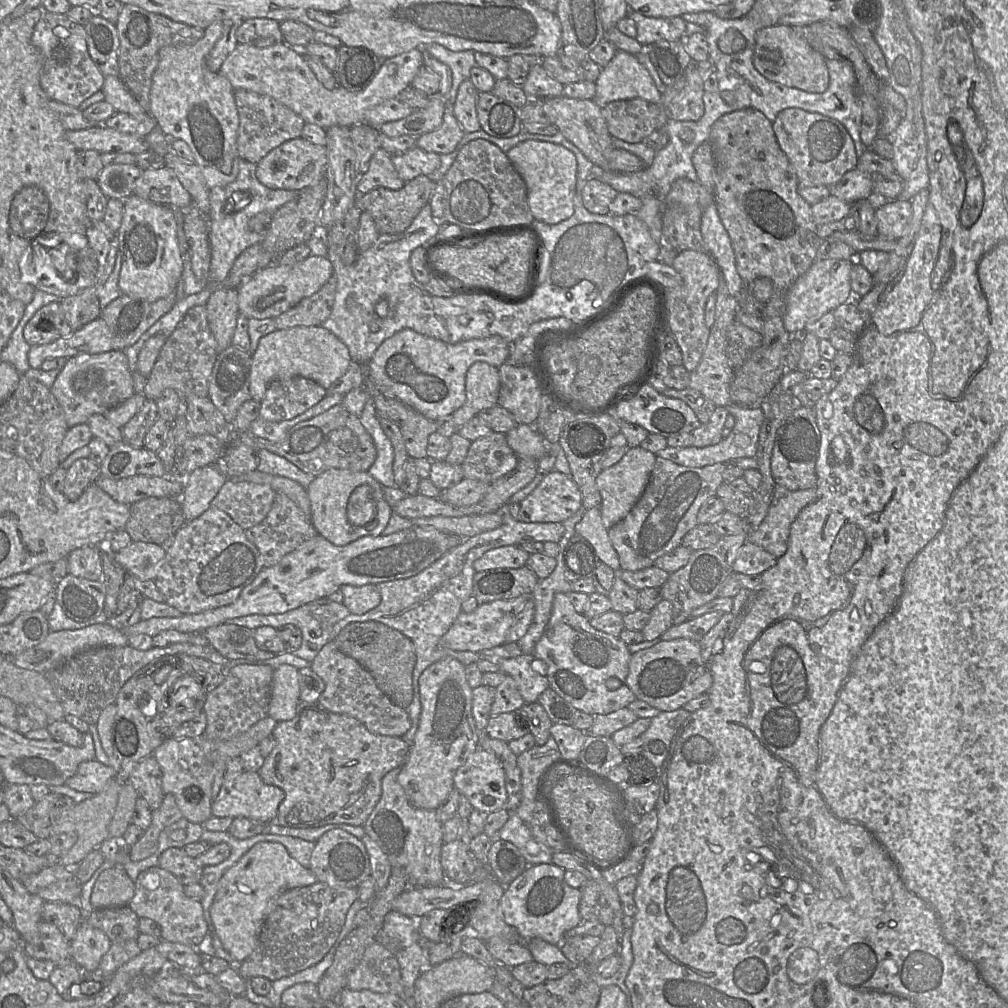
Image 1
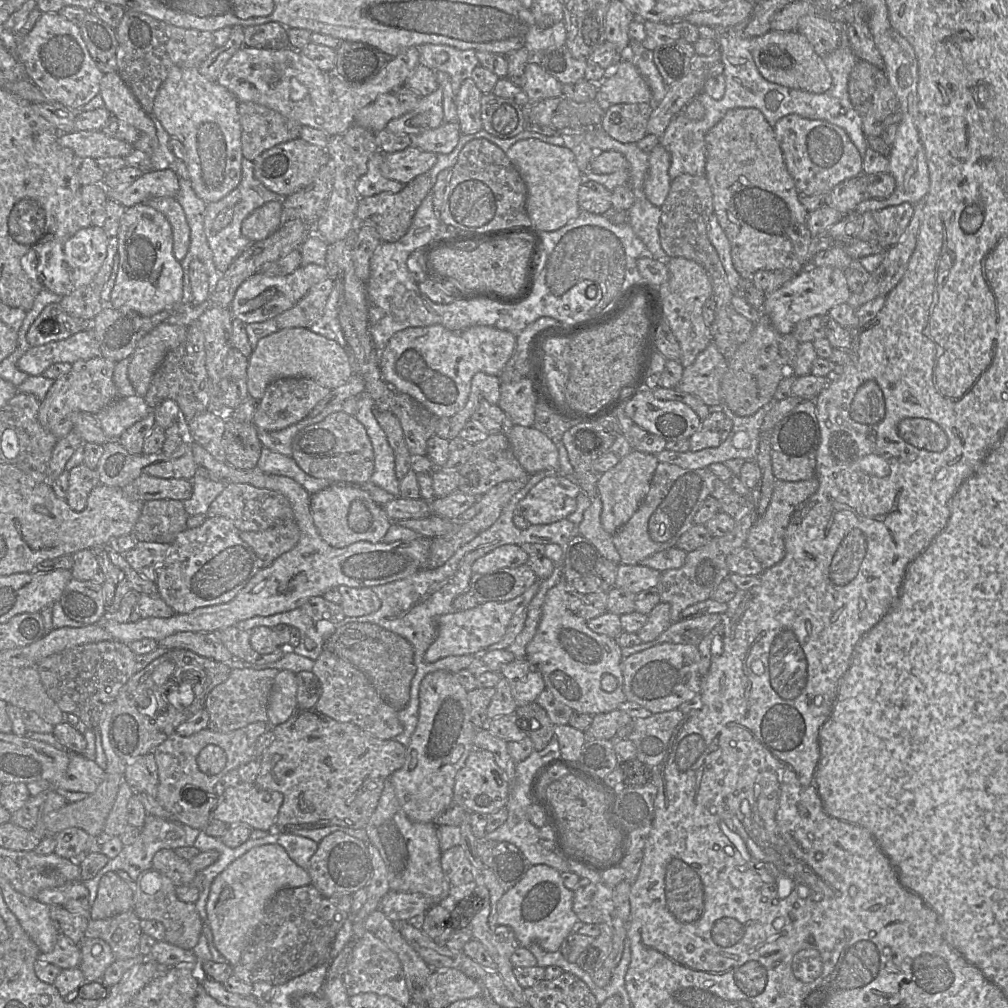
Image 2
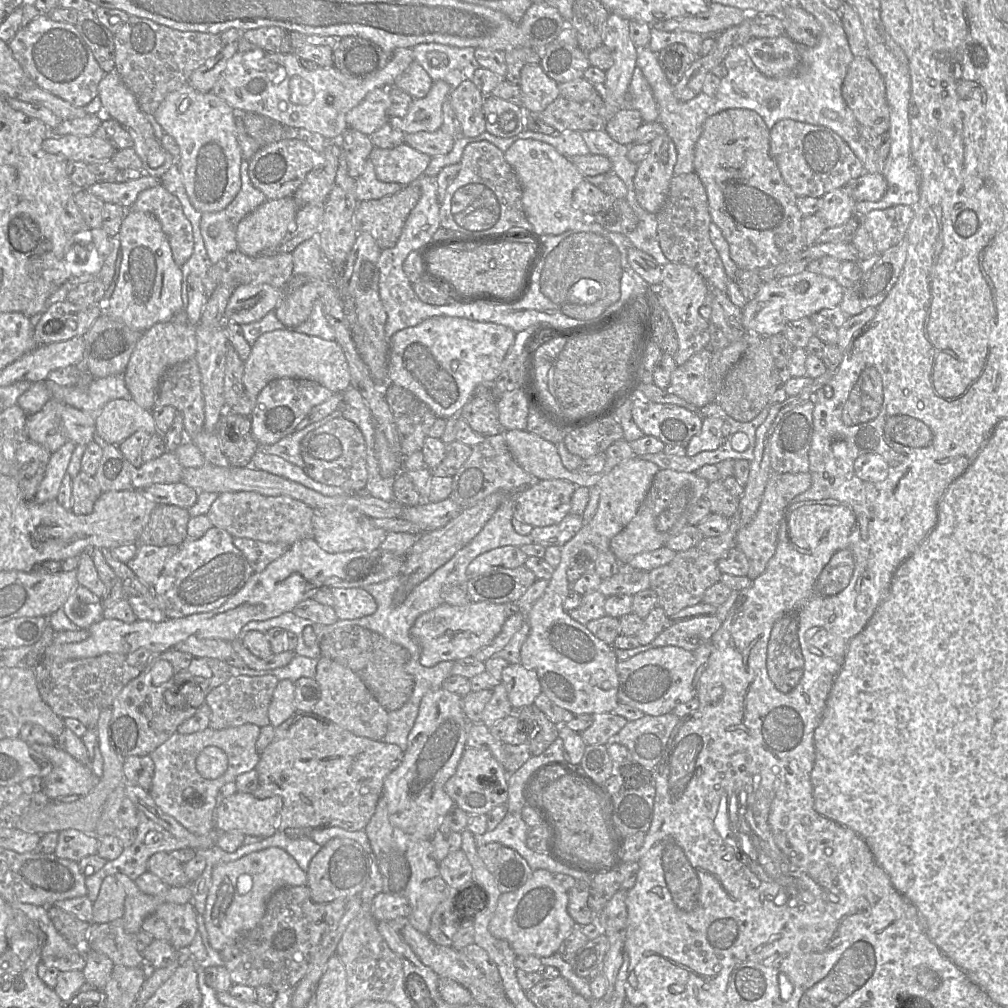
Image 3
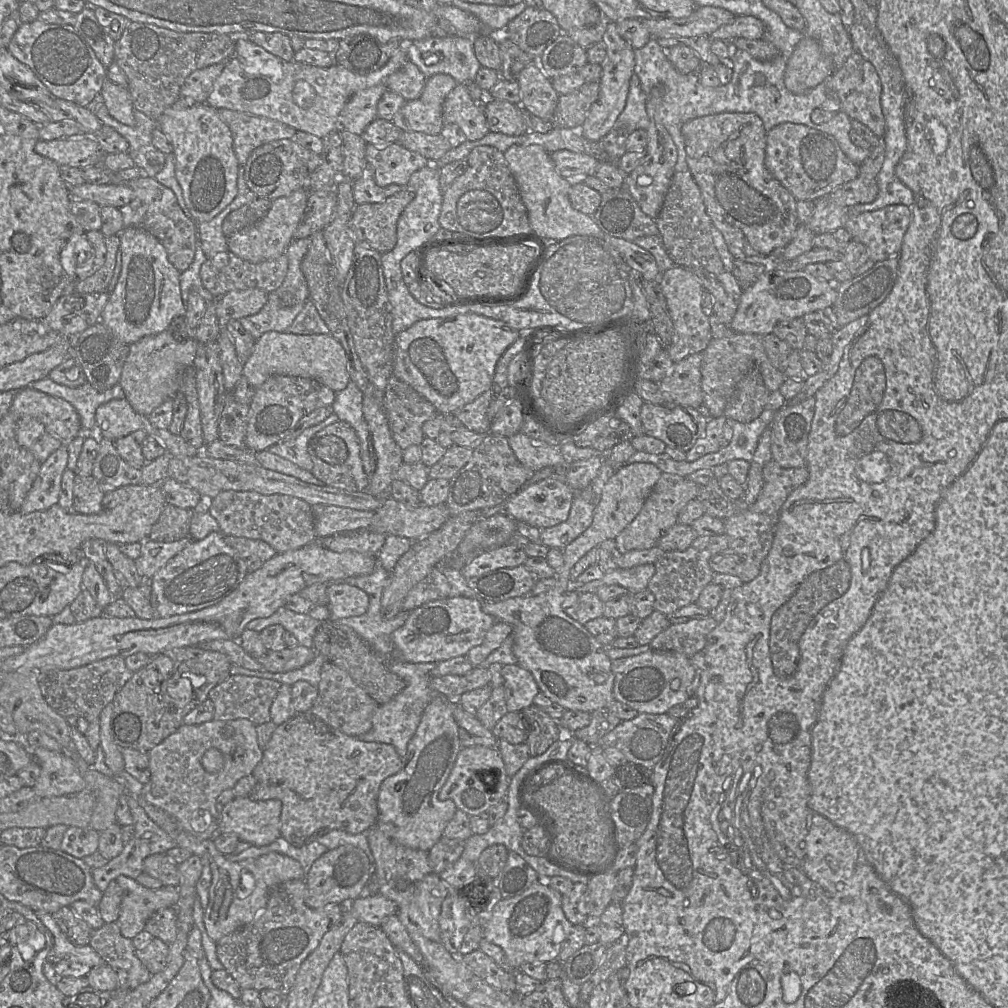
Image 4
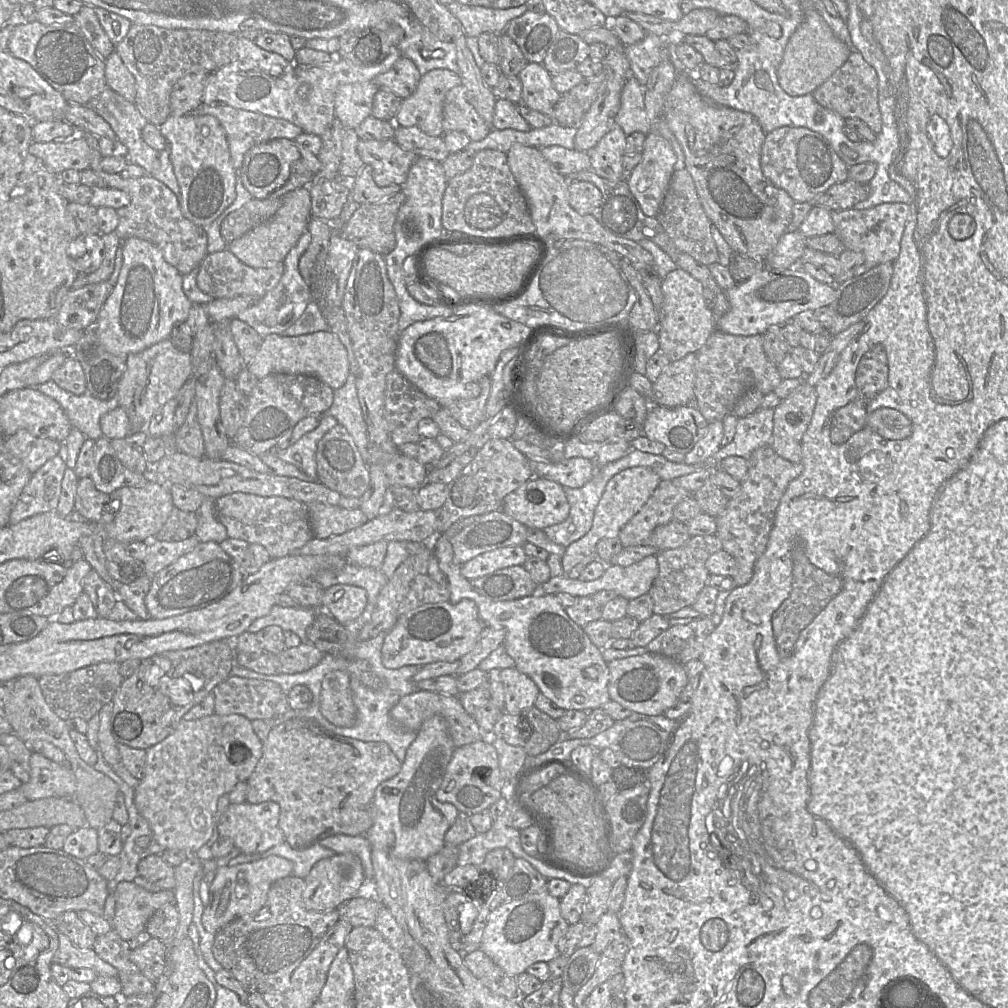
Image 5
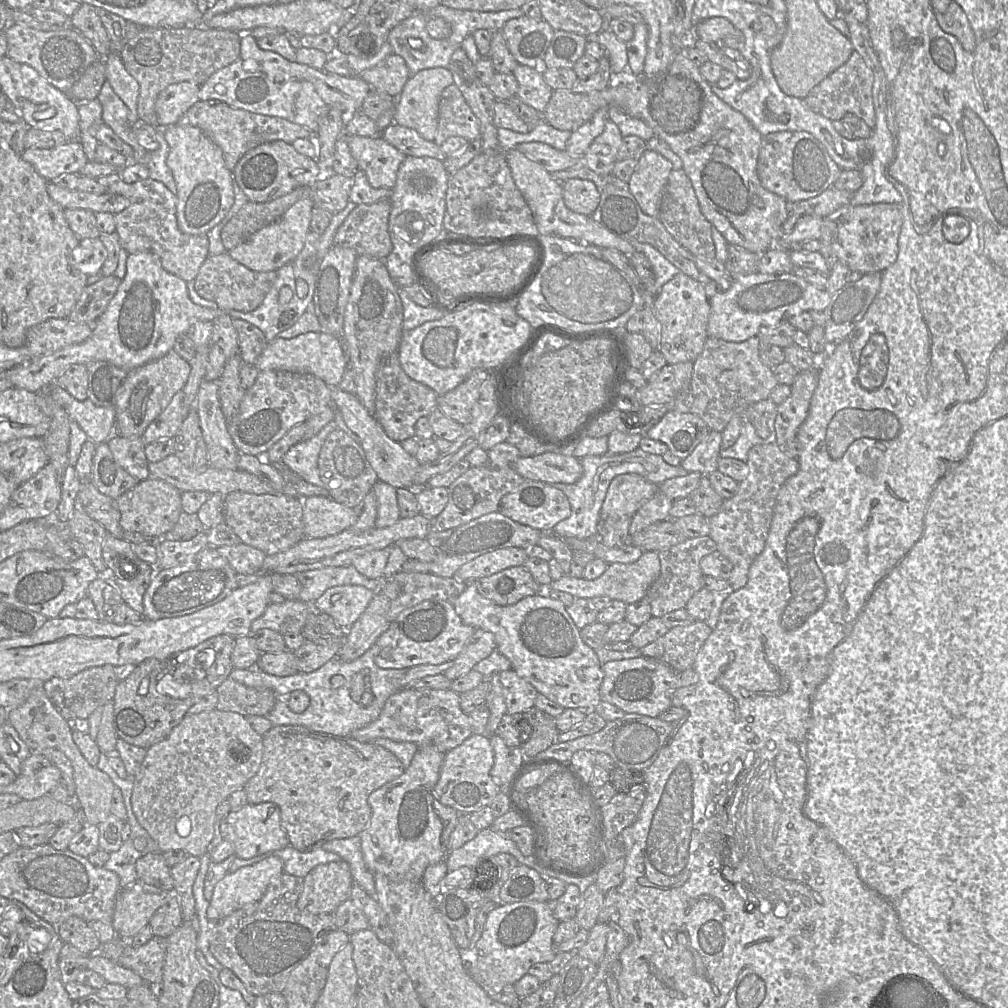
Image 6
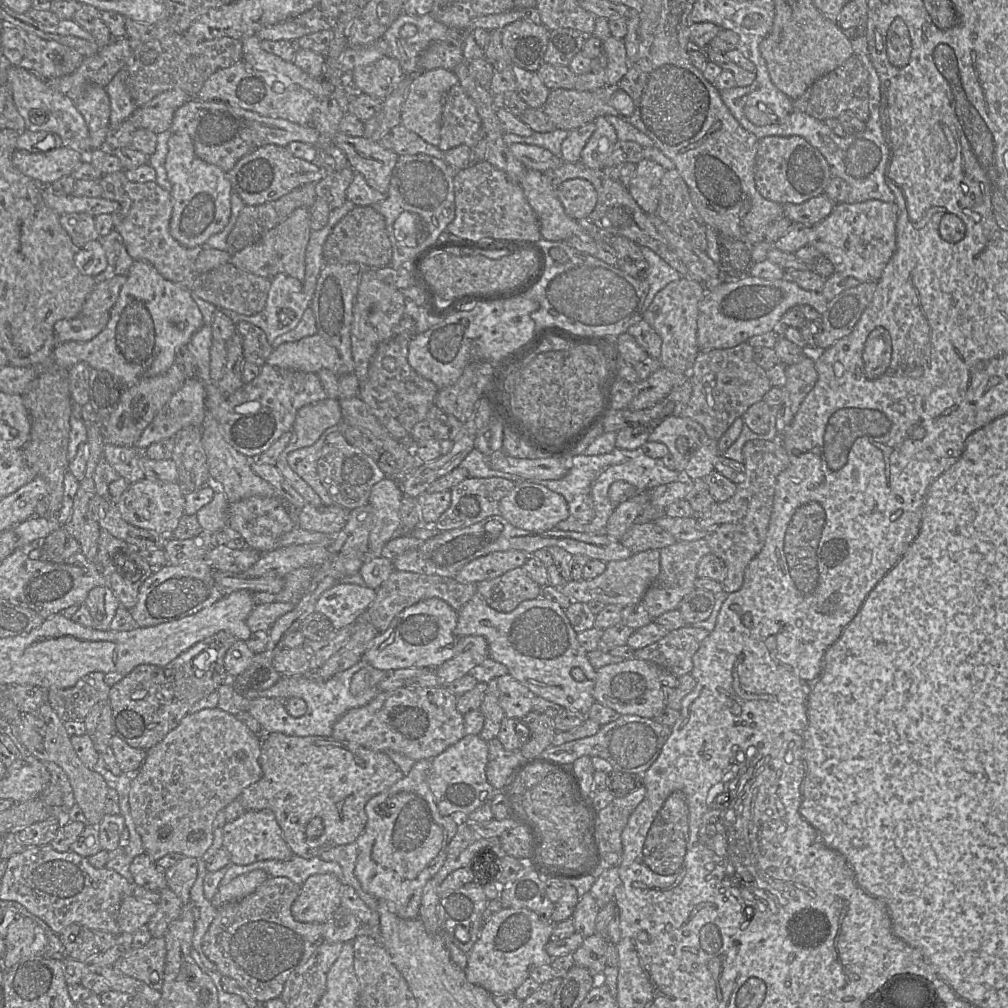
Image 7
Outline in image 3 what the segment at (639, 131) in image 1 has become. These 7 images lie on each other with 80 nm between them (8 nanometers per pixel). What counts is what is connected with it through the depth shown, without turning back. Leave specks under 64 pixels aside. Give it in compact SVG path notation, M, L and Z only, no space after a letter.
M626 105L607 121L605 130L616 142L631 146L636 131L643 123L640 112Z

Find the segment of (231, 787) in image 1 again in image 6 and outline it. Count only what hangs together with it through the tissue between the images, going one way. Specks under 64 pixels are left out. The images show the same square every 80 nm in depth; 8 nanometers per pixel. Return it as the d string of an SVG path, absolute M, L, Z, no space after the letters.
M271 802L246 804L238 811L230 811L220 825L223 840L231 843L237 858L250 859L261 854L284 849L289 843L286 831L280 824L280 810Z

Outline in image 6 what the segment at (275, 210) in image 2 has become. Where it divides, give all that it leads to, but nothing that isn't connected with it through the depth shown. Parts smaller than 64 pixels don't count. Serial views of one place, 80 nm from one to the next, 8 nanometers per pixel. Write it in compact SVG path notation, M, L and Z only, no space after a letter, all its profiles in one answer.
M310 197L298 200L275 221L232 248L229 251L230 256L247 268L258 272L277 271L283 265L292 262L302 250L310 231L313 206L314 203Z

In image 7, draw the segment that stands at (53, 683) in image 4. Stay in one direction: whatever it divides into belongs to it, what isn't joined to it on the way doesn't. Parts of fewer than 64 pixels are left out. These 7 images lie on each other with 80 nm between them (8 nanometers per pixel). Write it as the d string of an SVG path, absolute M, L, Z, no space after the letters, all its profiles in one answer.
M97 671L85 675L72 687L48 689L48 703L63 722L83 721L97 703L108 701L111 687L105 683L104 678L105 674Z

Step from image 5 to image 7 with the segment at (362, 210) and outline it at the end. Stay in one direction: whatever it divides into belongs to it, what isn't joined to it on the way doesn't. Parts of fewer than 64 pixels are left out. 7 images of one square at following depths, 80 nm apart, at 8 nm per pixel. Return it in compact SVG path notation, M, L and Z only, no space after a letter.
M356 206L332 229L323 245L326 263L359 263L363 268L379 269L390 265L392 245L385 218L373 206Z

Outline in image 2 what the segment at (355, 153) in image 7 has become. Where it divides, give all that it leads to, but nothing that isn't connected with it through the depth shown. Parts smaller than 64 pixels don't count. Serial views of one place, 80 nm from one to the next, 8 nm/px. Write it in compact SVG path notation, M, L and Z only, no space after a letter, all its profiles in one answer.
M414 145L394 153L383 153L381 173L384 177L408 184L419 175L429 173L437 154L425 152Z

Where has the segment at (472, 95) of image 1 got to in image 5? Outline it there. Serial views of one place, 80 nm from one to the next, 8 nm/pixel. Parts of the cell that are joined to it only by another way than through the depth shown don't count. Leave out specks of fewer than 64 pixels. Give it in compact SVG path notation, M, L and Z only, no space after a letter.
M461 84L450 89L444 99L442 111L443 132L460 131L471 141L484 139L492 130L467 99L466 88Z

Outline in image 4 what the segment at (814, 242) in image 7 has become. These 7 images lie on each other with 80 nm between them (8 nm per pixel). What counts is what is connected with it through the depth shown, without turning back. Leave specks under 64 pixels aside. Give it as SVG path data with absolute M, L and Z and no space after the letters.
M904 204L849 215L844 225L852 239L865 244L869 257L881 261L900 252L912 210Z

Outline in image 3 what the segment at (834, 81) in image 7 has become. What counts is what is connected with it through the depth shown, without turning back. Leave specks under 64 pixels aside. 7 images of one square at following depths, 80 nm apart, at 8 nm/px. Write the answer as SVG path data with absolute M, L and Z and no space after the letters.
M854 57L842 82L842 97L860 125L881 135L889 130L884 80L867 57Z

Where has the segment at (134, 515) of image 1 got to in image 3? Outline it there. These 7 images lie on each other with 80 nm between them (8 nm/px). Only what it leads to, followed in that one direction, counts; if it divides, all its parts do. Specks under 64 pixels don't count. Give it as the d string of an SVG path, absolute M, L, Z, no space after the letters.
M156 504L137 543L180 546L188 538L187 525L190 518L186 508L170 504Z

